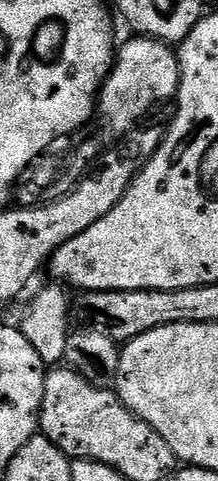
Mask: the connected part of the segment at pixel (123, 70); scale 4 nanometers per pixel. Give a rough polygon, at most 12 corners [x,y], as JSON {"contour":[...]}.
{"contour":[[131,36],[96,98],[110,137],[178,95],[178,55]]}

